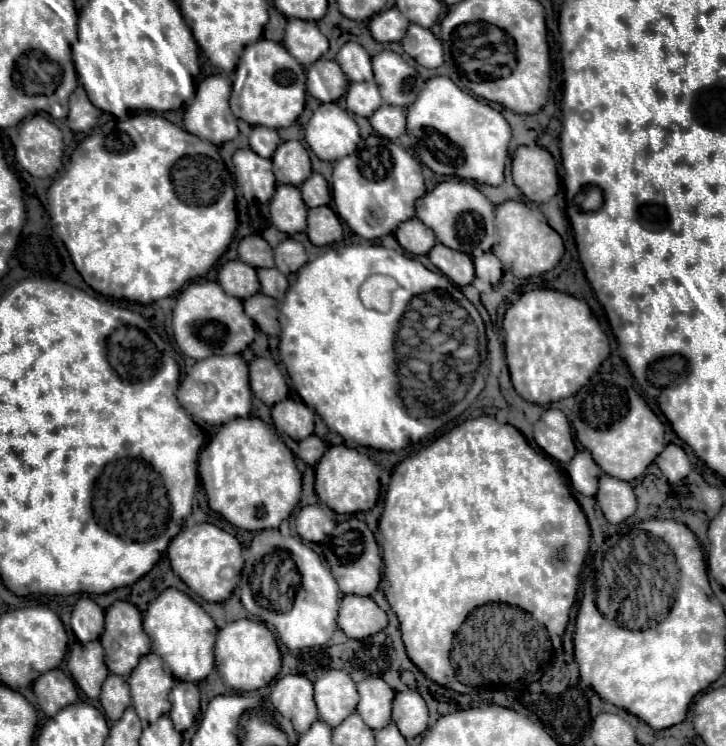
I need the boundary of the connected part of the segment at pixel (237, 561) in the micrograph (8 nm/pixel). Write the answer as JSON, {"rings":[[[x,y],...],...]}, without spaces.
{"rings":[[[195,524],[185,526],[169,544],[167,556],[171,562],[171,568],[181,580],[201,598],[209,602],[223,602],[229,598],[233,588],[237,586],[237,576],[243,568],[243,556],[241,556],[241,544],[235,536],[229,532],[213,526],[213,524]]]}

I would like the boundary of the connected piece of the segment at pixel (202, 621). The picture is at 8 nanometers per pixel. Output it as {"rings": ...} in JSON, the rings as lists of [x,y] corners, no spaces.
{"rings":[[[177,588],[163,590],[149,604],[143,618],[143,628],[151,638],[151,650],[167,662],[167,666],[179,680],[201,682],[213,670],[213,644],[217,636],[217,626],[213,618],[185,592]]]}

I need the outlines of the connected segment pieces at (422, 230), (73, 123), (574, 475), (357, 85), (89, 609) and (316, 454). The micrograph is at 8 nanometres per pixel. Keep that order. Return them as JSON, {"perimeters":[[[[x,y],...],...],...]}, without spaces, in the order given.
{"perimeters":[[[[417,218],[405,220],[397,228],[395,238],[399,240],[399,244],[409,254],[415,254],[415,256],[427,254],[433,248],[433,244],[435,244],[435,234],[425,224],[421,224],[421,220],[417,220]]],[[[83,86],[75,88],[75,92],[71,94],[69,104],[71,104],[69,116],[67,116],[69,128],[73,132],[89,132],[97,124],[97,118],[99,118],[101,112],[89,102]]],[[[581,450],[573,456],[573,460],[567,464],[567,472],[577,492],[581,492],[583,496],[595,496],[601,468],[597,468],[595,460],[589,456],[587,450]]],[[[353,82],[347,92],[347,110],[369,118],[383,104],[375,82]]],[[[79,598],[73,606],[71,630],[81,642],[97,640],[103,632],[103,608],[97,606],[91,598]]],[[[313,434],[313,436],[309,436],[309,438],[305,438],[305,440],[299,442],[299,452],[297,452],[297,456],[299,456],[305,464],[315,466],[315,464],[321,460],[323,452],[325,452],[325,442],[323,442],[319,436]]]]}

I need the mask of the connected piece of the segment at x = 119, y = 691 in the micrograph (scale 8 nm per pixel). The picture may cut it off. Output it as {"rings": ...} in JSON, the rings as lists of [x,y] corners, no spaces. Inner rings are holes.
{"rings":[[[109,674],[105,678],[105,684],[103,684],[103,692],[101,692],[101,698],[99,698],[107,718],[111,722],[119,720],[123,710],[131,704],[131,696],[129,696],[129,684],[125,682],[125,678],[121,676],[113,676]]]}

